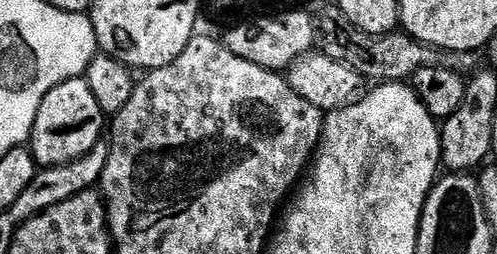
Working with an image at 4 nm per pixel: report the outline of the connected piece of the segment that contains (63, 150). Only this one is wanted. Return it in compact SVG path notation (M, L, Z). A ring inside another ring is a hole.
M86 78L70 79L45 93L45 101L41 101L41 109L37 109L37 121L33 121L29 150L40 168L61 167L85 158L94 147L100 146L102 135L104 138L105 116L101 105L97 105L97 97L93 97Z

